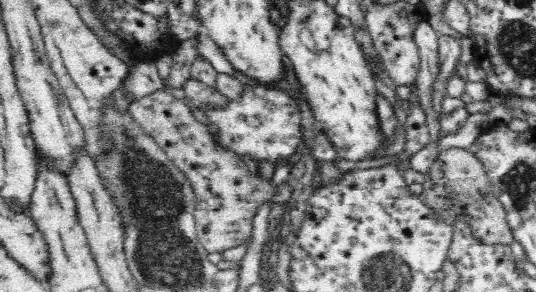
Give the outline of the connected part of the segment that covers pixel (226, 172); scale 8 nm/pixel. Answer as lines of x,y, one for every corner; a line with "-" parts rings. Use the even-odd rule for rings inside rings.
163,89
147,94
139,100
131,101
131,115
151,135
161,143
175,164
185,172
198,191
198,209
194,212
197,238
212,253
221,253
228,248
243,244
251,235
253,217
263,203
288,201
292,188
287,184
280,189
272,187
272,182
255,178
244,161
236,160
211,142
207,128
197,122
186,100
176,98
171,91

